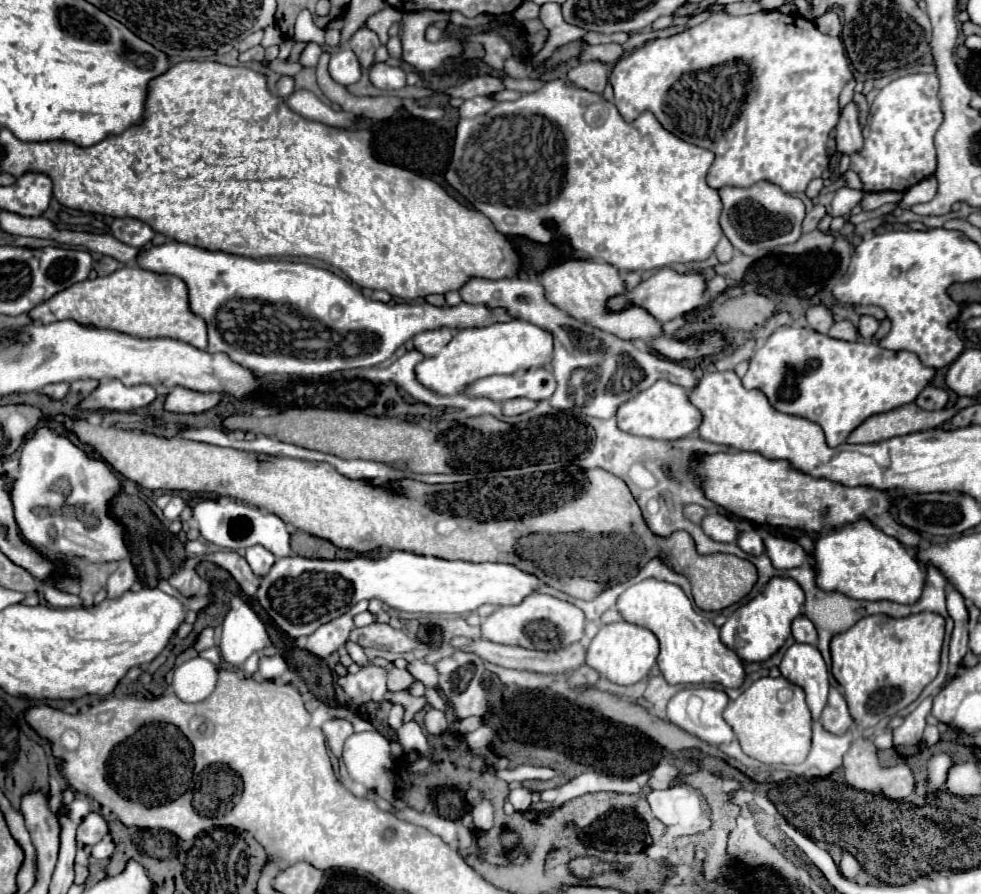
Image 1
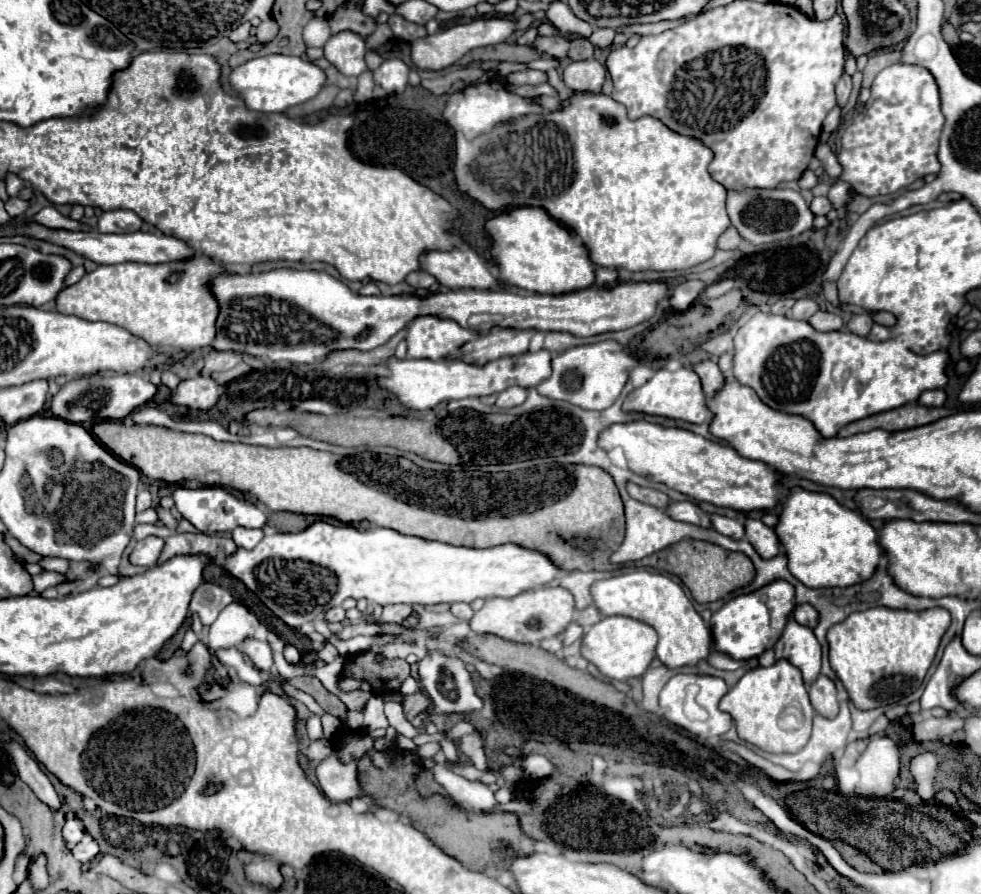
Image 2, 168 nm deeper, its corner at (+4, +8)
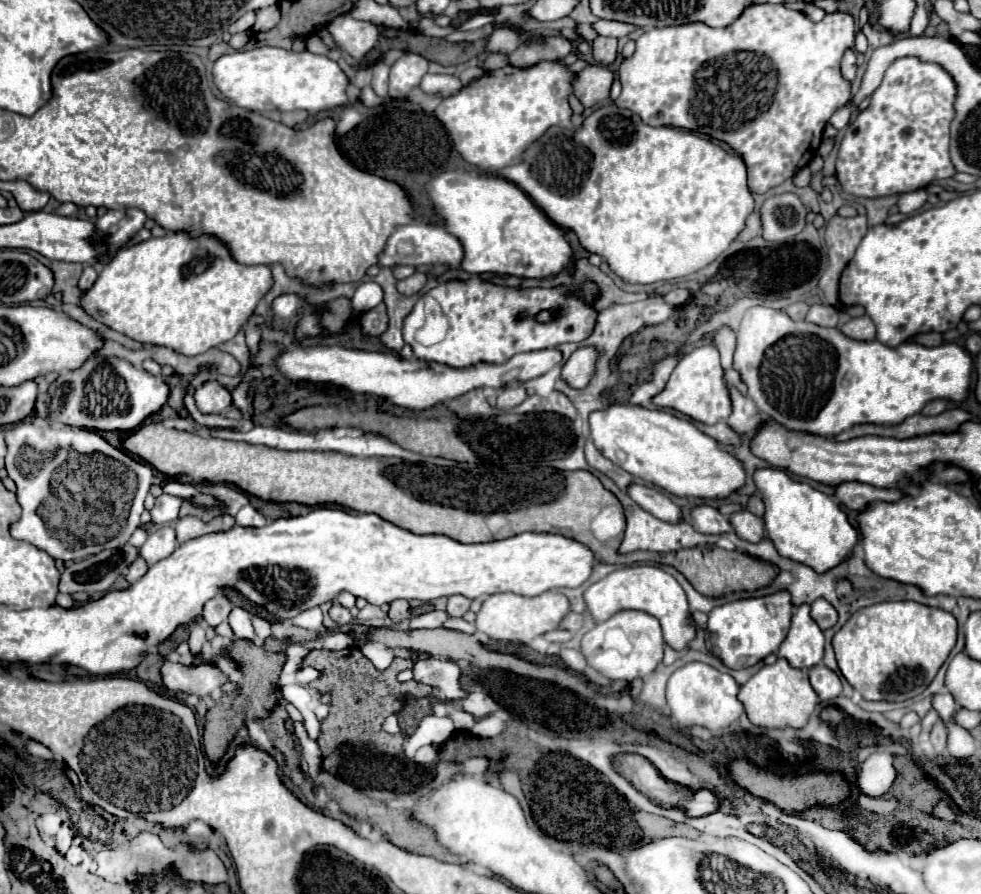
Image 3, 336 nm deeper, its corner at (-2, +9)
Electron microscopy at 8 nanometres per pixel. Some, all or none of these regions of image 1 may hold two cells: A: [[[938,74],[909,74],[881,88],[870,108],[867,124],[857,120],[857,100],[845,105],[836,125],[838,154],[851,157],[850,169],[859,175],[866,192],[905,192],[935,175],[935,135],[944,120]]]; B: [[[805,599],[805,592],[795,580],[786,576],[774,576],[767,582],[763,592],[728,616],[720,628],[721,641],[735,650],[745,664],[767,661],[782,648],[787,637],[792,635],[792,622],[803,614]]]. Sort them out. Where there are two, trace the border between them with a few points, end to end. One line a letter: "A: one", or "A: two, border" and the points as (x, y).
A: two, border (863, 124), (861, 127), (862, 147), (850, 156)
B: one

